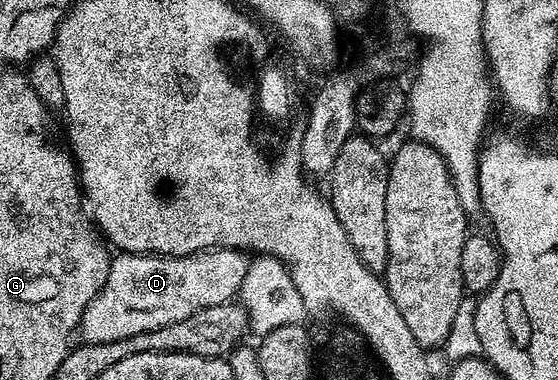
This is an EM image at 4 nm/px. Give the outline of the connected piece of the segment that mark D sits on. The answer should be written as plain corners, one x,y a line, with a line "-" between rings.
202,250
199,254
166,258
159,254
117,253
112,258
106,284
82,312
78,338
90,344
126,340
166,324
178,324
202,308
231,303
246,280
250,258
242,250

